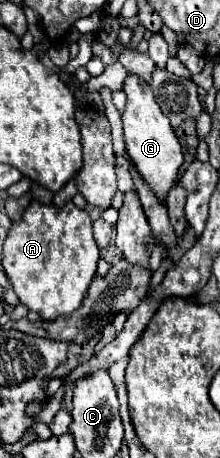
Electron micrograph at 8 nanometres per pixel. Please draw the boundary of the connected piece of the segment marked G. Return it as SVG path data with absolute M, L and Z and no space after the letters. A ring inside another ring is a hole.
M128 76L124 82L124 92L128 96L126 110L122 112L126 154L132 160L136 172L150 186L158 202L166 202L168 192L178 184L178 178L180 178L178 172L184 164L182 146L170 126L170 120L162 114L160 106L154 102L154 94L146 82L142 82L140 78Z

